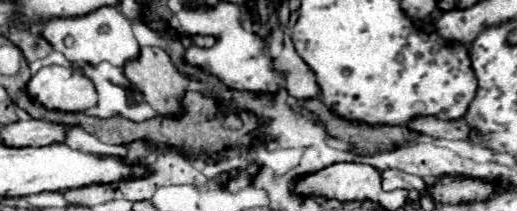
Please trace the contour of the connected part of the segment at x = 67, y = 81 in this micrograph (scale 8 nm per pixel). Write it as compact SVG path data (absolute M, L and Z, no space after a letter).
M65 66L41 68L27 82L27 92L37 104L61 112L85 112L97 104L93 82L81 70Z

